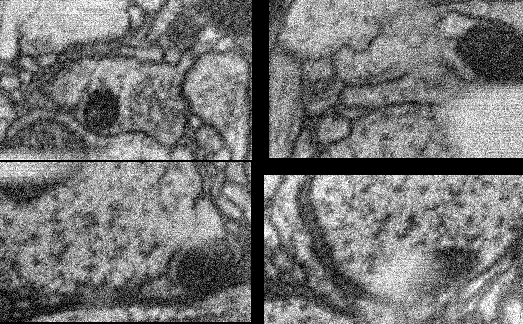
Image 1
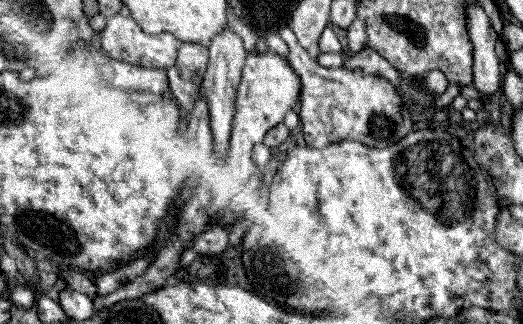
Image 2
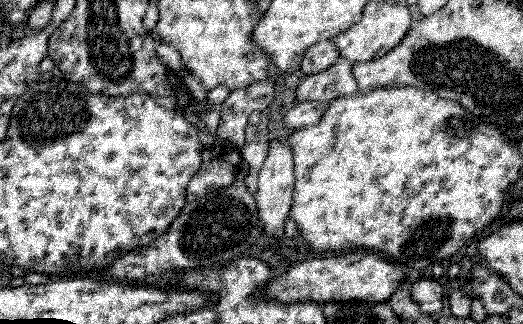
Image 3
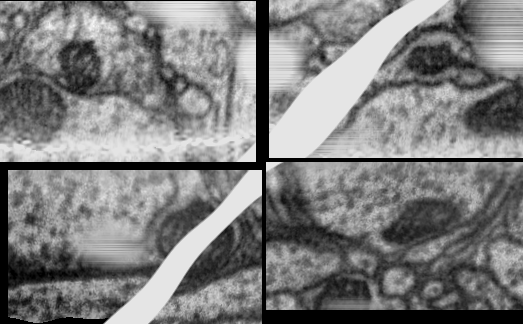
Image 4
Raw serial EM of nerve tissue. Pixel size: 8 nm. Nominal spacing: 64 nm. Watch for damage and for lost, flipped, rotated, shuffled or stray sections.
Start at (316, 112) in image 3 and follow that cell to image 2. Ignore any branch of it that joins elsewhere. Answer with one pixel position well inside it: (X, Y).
(165, 115)

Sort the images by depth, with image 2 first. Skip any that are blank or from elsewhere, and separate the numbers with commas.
2, 1, 4, 3

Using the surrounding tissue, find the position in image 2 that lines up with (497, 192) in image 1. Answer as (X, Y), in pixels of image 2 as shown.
(9, 150)

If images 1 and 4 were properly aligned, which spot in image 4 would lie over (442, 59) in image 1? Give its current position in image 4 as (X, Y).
(438, 33)

